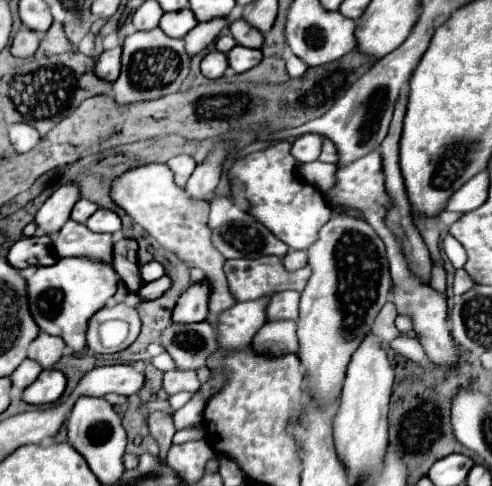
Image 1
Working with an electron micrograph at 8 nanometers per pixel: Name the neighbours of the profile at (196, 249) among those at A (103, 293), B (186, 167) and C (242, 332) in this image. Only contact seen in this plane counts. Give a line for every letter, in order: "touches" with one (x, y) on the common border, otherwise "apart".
A: apart
B: touches (173, 176)
C: touches (221, 311)

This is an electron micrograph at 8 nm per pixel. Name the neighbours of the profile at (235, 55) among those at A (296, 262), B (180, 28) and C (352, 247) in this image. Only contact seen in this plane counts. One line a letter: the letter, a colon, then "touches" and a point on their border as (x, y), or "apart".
A: apart
B: apart
C: apart

